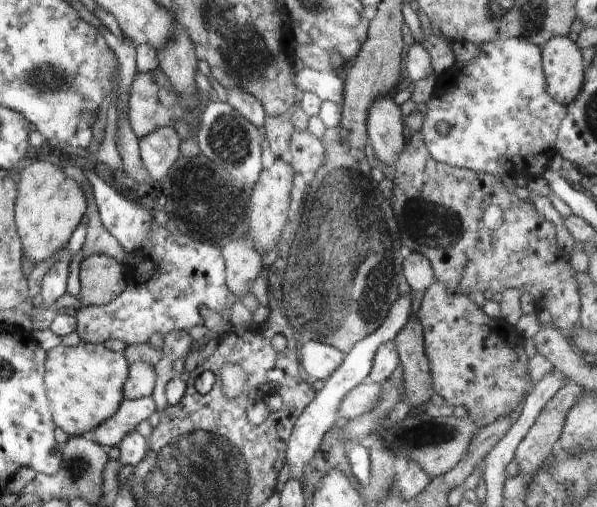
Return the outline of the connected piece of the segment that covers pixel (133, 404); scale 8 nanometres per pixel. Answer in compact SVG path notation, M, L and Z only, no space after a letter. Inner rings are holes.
M152 396L136 400L123 399L117 411L91 431L89 436L107 450L117 447L127 432L135 430L141 421L149 419L155 411L156 405Z

